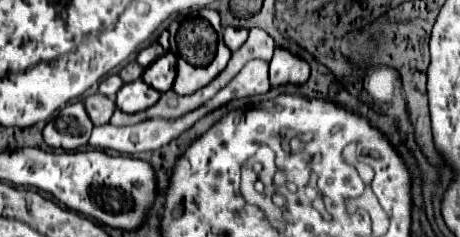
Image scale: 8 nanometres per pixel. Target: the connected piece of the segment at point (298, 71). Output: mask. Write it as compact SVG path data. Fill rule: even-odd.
M276 48L274 58L270 62L270 84L272 86L286 86L286 84L294 84L294 86L302 86L310 76L310 66L292 56L288 50L284 48Z

